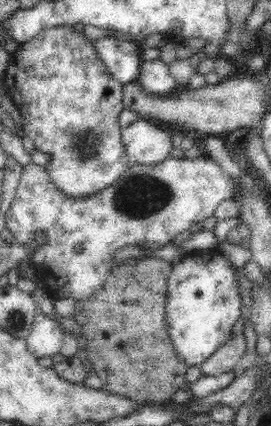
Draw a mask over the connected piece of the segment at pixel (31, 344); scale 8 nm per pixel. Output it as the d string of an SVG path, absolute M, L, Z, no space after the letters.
M39 311L31 332L25 338L27 351L38 359L59 354L65 332L61 324L58 324L54 318Z

